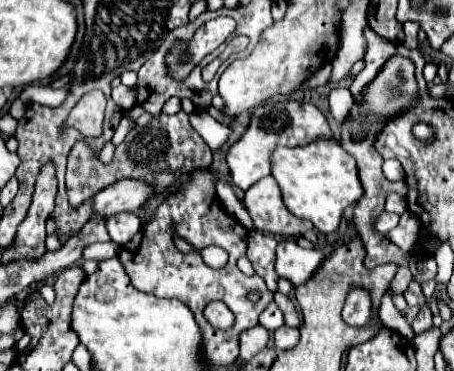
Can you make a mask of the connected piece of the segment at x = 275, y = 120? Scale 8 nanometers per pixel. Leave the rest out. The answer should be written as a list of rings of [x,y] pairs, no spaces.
[[[267,99],[263,105],[259,105],[253,113],[253,121],[245,135],[229,149],[227,163],[233,175],[233,181],[237,187],[247,191],[251,185],[255,185],[259,179],[271,175],[271,153],[275,147],[301,147],[309,145],[319,139],[331,139],[331,129],[325,119],[325,115],[311,103],[299,103],[299,101],[273,101]]]

